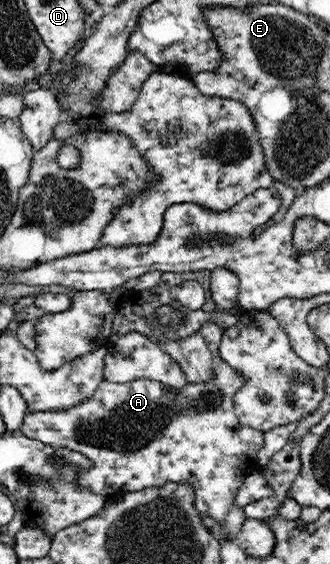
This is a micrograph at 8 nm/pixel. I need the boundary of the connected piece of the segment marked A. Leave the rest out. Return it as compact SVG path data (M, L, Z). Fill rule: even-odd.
M209 321L199 332L204 341L207 341L212 354L213 374L210 380L188 382L184 388L176 390L151 379L126 381L125 384L104 379L92 397L72 408L27 412L19 430L32 440L39 440L53 448L69 448L88 457L94 463L93 468L74 474L74 483L102 495L105 500L120 498L127 492L164 485L169 481L189 482L195 489L196 510L208 515L208 518L216 519L221 534L226 539L234 540L245 520L243 508L234 503L234 496L248 475L262 469L258 463L258 452L264 444L265 436L262 431L238 421L233 397L243 388L245 380L220 357L219 347L225 330Z

